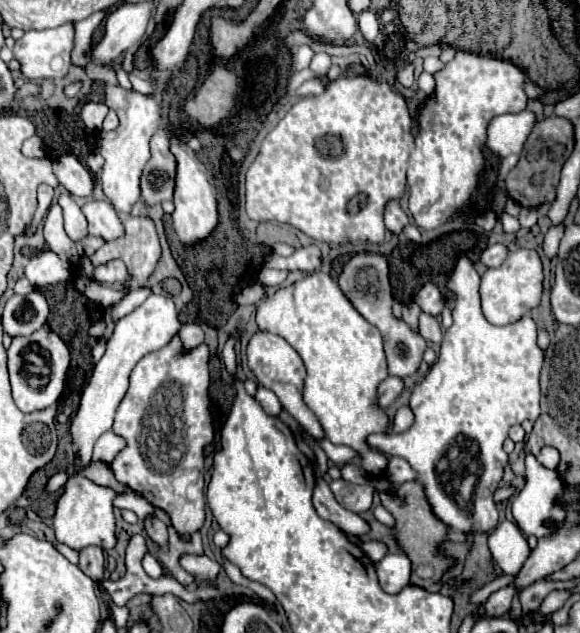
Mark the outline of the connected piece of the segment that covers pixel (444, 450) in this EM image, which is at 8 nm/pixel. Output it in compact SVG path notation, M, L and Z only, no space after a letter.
M462 254L458 256L456 260L456 266L446 282L446 290L450 290L456 298L456 306L452 308L452 316L454 316L454 324L446 330L444 334L444 340L442 340L442 348L440 348L440 354L436 358L436 362L430 366L430 372L426 374L426 378L422 382L418 382L412 390L412 396L410 396L410 408L414 412L414 424L410 430L402 432L402 434L390 434L390 432L382 432L382 434L370 434L368 436L368 446L370 448L376 448L378 452L386 454L386 456L400 456L404 458L414 472L418 472L418 482L426 488L426 498L430 500L430 508L432 512L448 526L448 528L456 528L464 534L484 534L484 532L492 532L498 524L498 510L494 506L494 500L492 500L492 494L502 478L502 472L506 468L506 462L508 462L508 454L502 450L502 444L508 436L508 428L512 424L520 424L522 420L536 420L538 414L540 414L540 384L538 384L538 374L540 374L540 368L542 368L542 362L544 362L544 354L542 350L538 348L536 344L536 322L530 318L530 316L522 316L518 322L514 324L506 324L506 326L494 326L490 324L488 320L484 320L482 316L482 310L480 310L480 296L478 296L478 284L480 284L480 276L478 272L474 270L472 262Z

